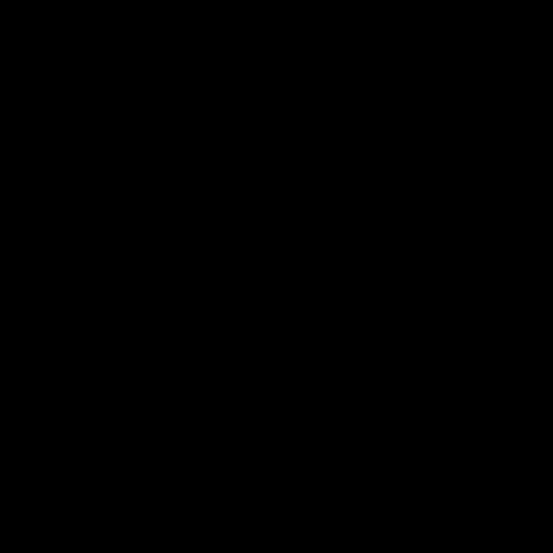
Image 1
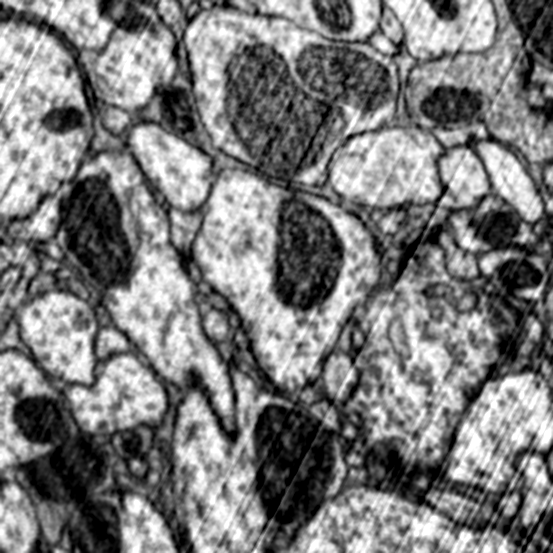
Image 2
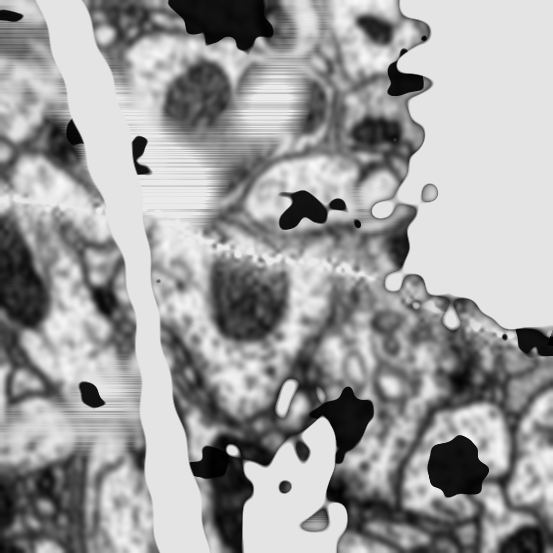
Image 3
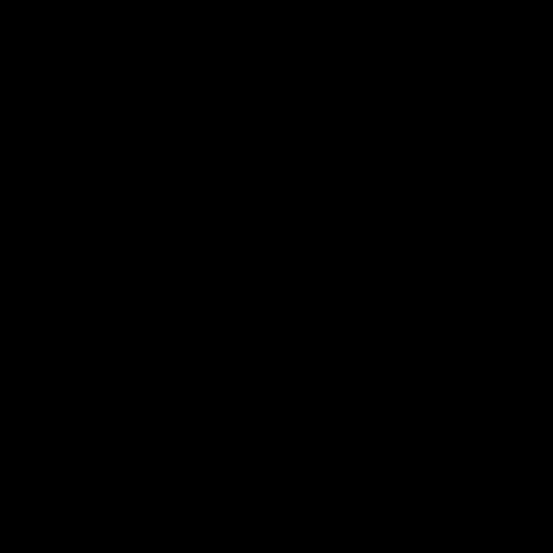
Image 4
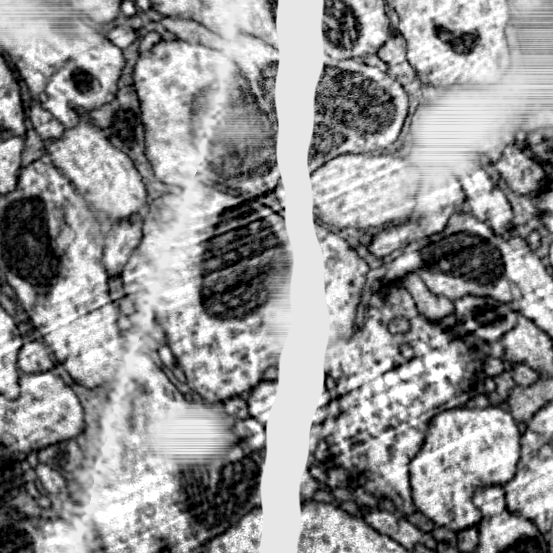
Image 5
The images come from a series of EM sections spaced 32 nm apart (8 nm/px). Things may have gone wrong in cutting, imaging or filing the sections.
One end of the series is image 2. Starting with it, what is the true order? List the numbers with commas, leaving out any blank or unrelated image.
2, 3, 5

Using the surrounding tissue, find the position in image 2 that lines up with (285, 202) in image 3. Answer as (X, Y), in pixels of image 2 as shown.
(366, 175)

